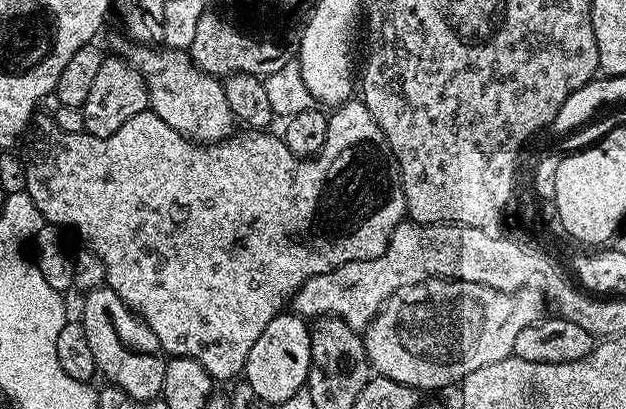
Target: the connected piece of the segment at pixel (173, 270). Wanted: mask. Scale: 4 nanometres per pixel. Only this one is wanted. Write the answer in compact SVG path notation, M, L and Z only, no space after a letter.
M346 99L335 113L329 114L329 119L328 139L321 151L315 157L298 157L282 142L281 136L274 134L273 137L270 131L244 131L246 133L239 132L225 141L199 143L168 127L160 115L147 111L125 118L113 133L73 133L59 127L53 116L38 111L30 121L30 128L24 134L23 149L20 149L26 180L24 192L32 199L32 203L36 203L43 222L55 227L67 225L86 240L83 242L97 255L100 263L104 263L108 288L116 291L127 307L141 317L152 335L156 335L163 354L196 359L196 363L200 363L200 367L204 367L204 371L208 371L215 382L233 382L245 370L248 351L252 351L264 327L268 327L268 323L272 323L272 319L283 312L285 305L282 304L285 301L287 304L305 281L316 275L324 275L336 267L344 267L344 263L367 261L384 255L396 227L407 220L406 196L402 190L398 164L392 147L388 147L388 139L384 139L384 131L380 131L380 123L372 119L372 111L368 111L360 99Z

